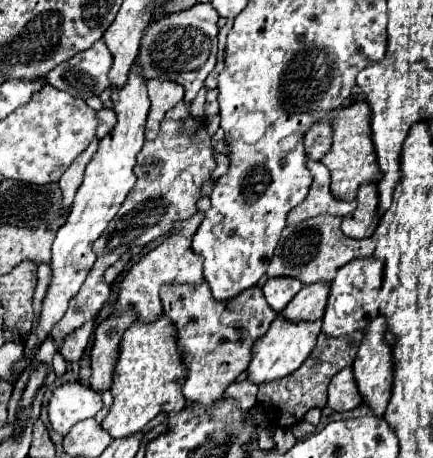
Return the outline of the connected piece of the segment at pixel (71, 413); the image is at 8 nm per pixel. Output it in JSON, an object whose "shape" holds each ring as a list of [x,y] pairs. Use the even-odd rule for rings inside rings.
{"shape":[[[66,383],[52,393],[48,415],[52,429],[60,435],[66,435],[78,421],[94,417],[100,409],[102,409],[100,393],[80,383]]]}

